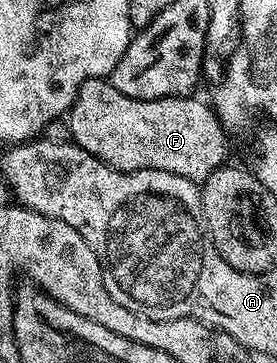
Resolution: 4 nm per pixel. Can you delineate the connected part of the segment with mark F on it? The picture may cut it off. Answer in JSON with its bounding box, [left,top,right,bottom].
[70,78,227,184]

